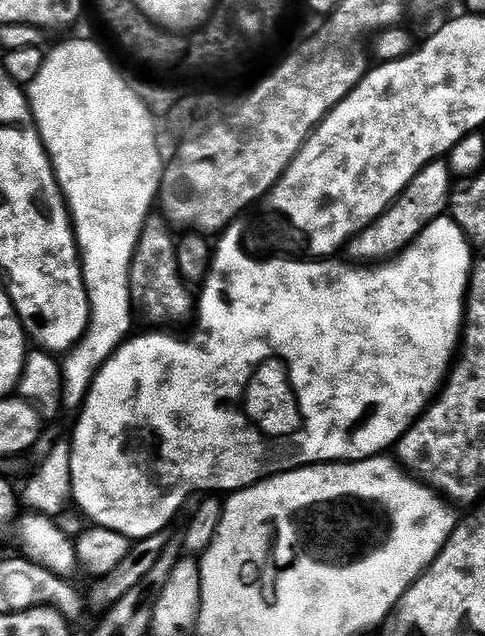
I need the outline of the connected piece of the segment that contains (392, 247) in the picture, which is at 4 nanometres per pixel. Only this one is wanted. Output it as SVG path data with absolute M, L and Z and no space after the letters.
M448 160L432 161L406 189L397 196L397 200L377 218L358 233L347 246L350 258L361 263L384 263L397 256L418 237L435 219L446 216L449 208L449 194L455 184L455 174L449 168Z

